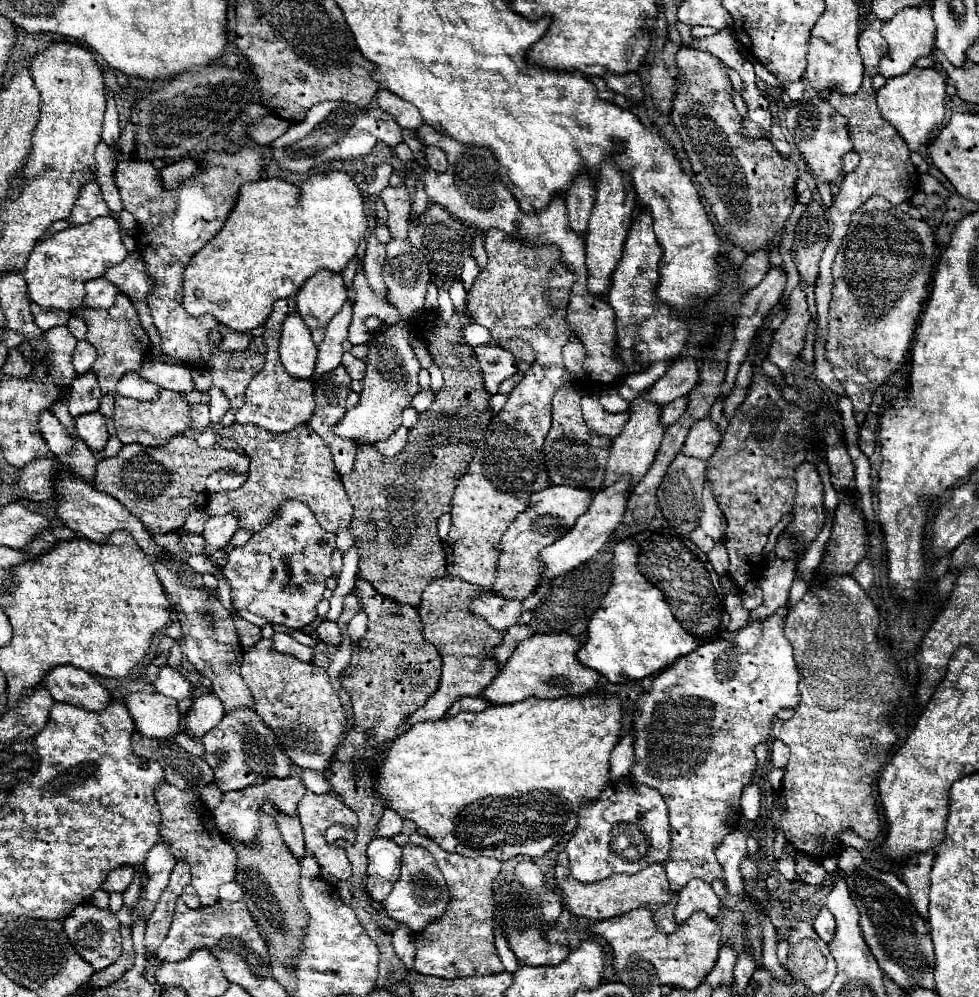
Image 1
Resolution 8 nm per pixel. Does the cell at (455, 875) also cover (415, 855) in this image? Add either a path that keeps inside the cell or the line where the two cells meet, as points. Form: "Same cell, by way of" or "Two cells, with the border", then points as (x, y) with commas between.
Two cells, with the border (402, 847), (406, 844), (415, 844), (416, 846), (426, 848), (436, 859), (438, 868), (443, 875)

